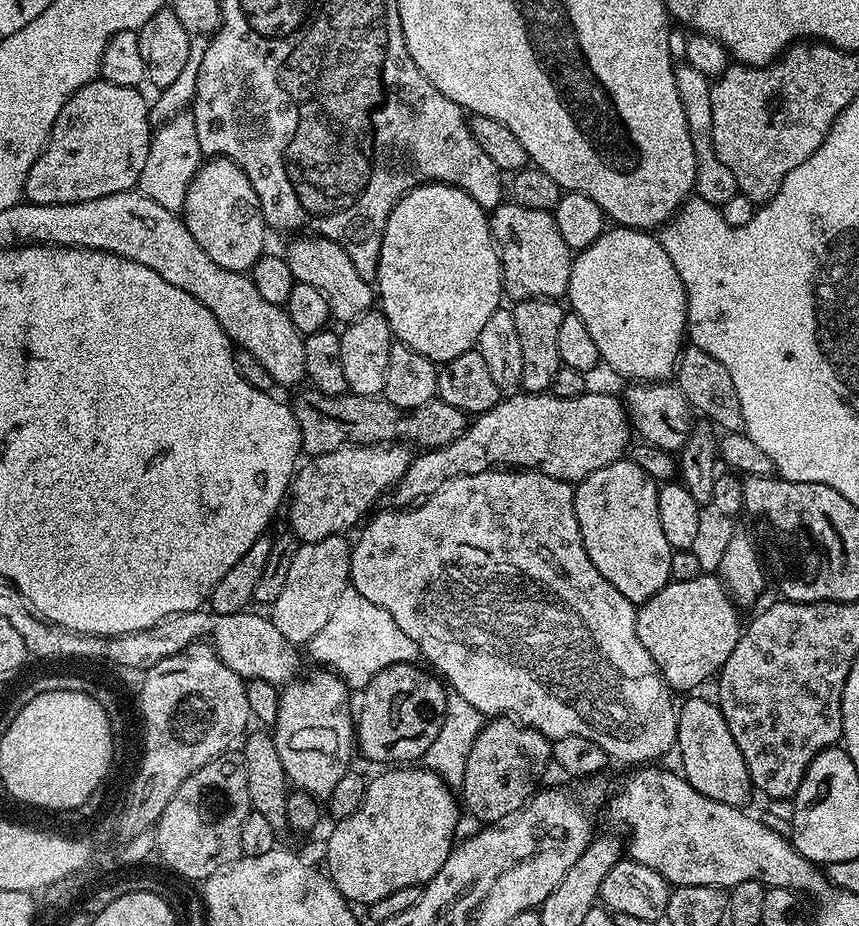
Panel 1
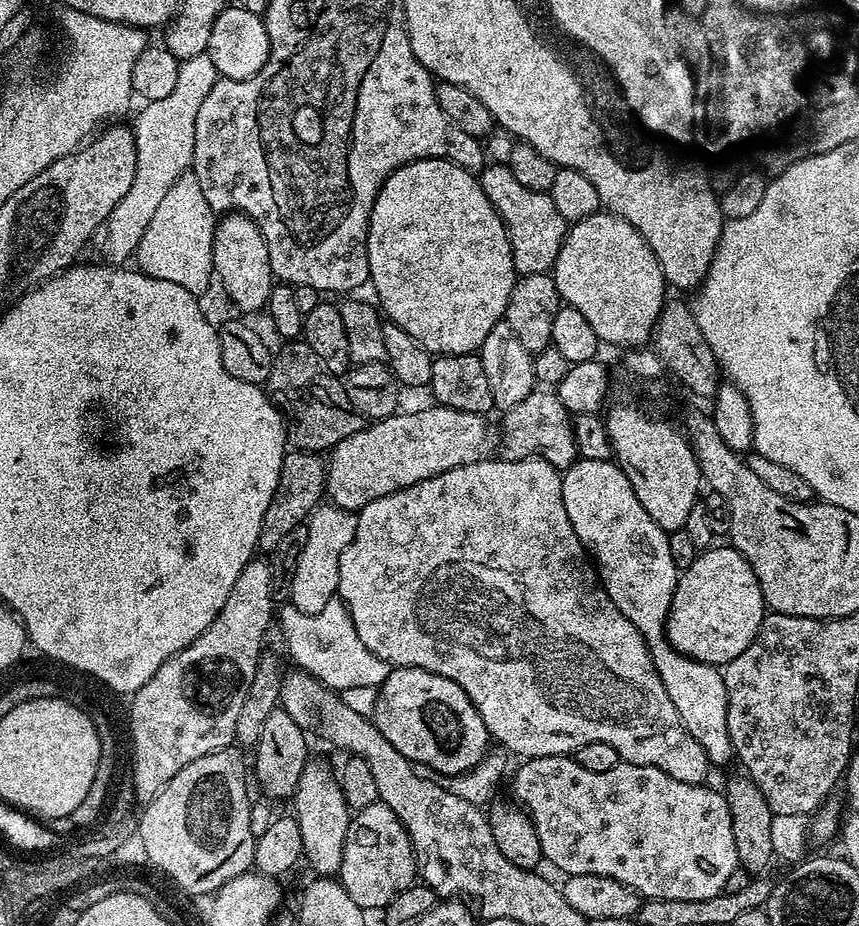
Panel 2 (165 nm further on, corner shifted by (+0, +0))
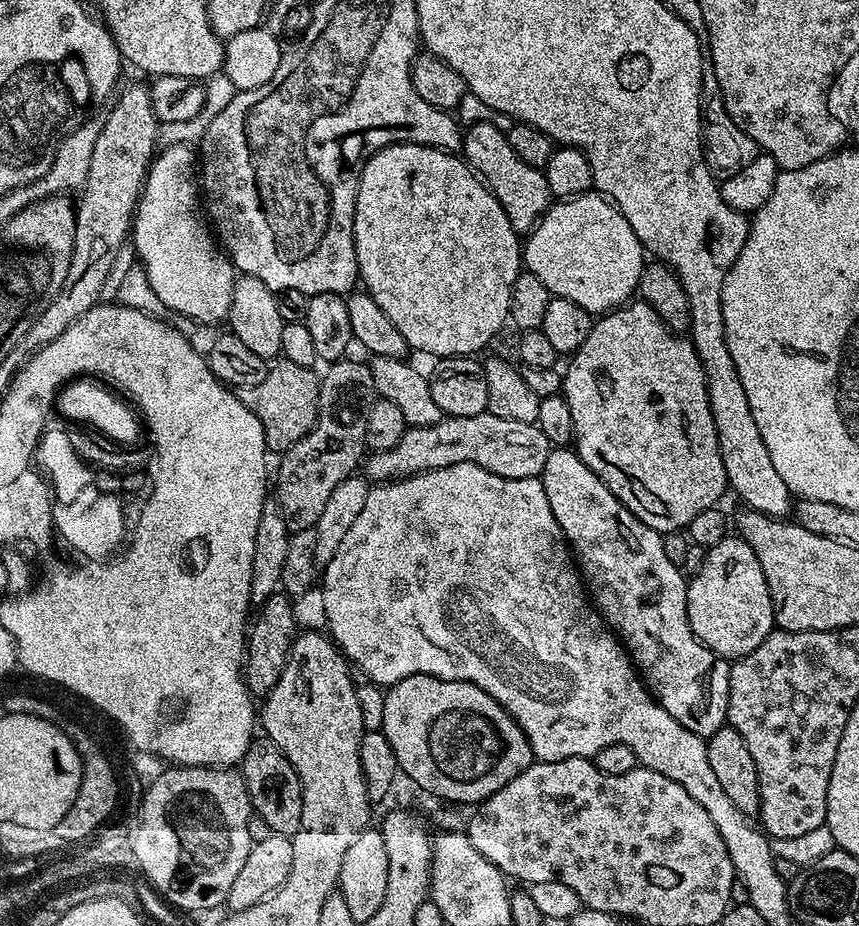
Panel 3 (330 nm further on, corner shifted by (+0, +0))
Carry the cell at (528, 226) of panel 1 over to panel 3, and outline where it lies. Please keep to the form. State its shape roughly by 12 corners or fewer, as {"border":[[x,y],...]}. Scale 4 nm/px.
{"border":[[493,121],[467,125],[462,156],[510,226],[527,234],[554,197]]}

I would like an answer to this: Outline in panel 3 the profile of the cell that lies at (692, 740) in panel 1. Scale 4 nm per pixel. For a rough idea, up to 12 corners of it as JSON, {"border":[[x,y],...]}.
{"border":[[580,461],[538,479],[605,624],[686,730],[728,719],[729,665],[686,576]]}

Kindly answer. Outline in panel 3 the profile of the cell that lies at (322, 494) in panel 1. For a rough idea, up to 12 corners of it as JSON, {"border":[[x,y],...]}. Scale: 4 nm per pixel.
{"border":[[489,411],[409,426],[366,460],[372,482],[477,464],[539,477],[553,447],[535,423]]}

